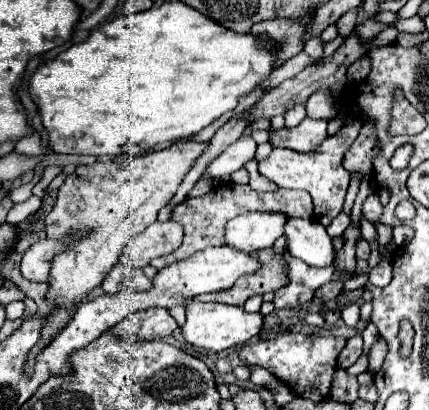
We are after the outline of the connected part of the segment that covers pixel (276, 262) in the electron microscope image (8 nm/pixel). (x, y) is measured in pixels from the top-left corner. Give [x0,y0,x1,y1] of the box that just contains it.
[196,249,288,305]

